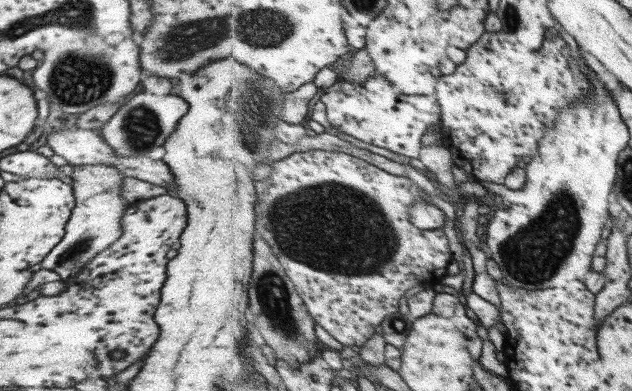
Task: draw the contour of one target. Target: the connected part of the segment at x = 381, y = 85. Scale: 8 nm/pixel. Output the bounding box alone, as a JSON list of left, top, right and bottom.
[320,74,443,159]

